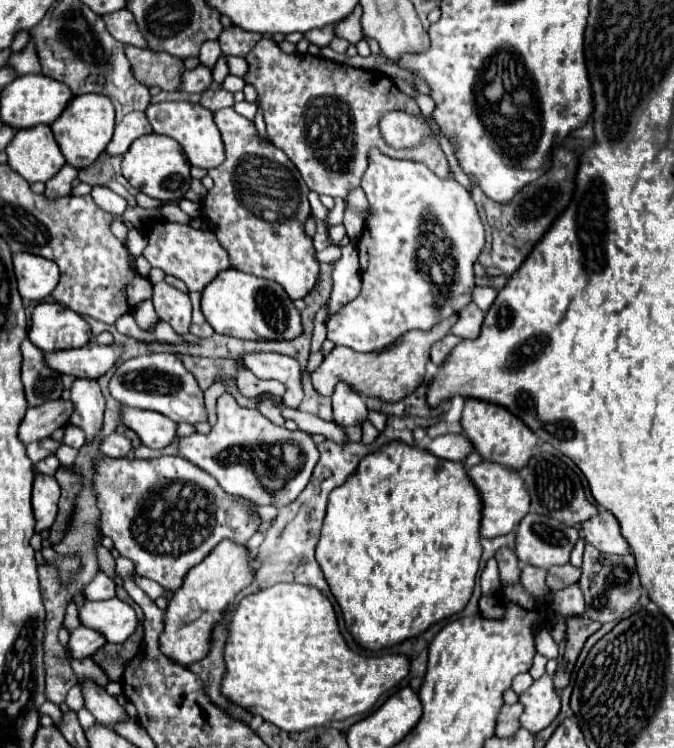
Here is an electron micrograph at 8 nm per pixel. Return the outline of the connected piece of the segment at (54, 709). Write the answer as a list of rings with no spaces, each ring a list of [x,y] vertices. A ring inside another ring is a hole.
[[[46,701],[43,705],[39,708],[39,714],[40,713],[46,713],[52,717],[54,720],[54,723],[56,726],[59,725],[61,718],[62,718],[62,712],[60,710],[59,705],[56,705],[52,702]]]

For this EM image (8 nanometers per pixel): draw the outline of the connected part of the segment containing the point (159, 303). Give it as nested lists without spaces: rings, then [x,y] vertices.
[[[158,282],[152,292],[152,302],[162,322],[168,322],[178,334],[188,334],[192,322],[192,304],[186,292],[180,292],[166,282]]]

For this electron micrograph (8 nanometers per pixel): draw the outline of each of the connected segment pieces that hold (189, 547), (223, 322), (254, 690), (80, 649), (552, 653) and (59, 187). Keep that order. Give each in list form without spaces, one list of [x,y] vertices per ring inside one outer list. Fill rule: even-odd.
[[[160,456],[154,460],[104,458],[96,468],[94,482],[98,492],[98,508],[102,512],[102,534],[114,540],[114,548],[120,556],[136,564],[138,576],[150,578],[166,590],[180,588],[186,572],[196,566],[220,540],[230,538],[238,544],[246,544],[260,526],[256,508],[246,508],[238,498],[224,492],[212,474],[182,456]]]
[[[236,268],[220,272],[202,290],[200,306],[206,322],[218,334],[228,334],[244,340],[292,340],[302,332],[300,312],[294,308],[292,300],[288,300],[288,294],[278,282],[256,278]]]
[[[282,582],[266,590],[246,596],[230,622],[224,660],[228,672],[222,682],[222,692],[236,704],[260,714],[266,722],[276,724],[286,732],[304,732],[308,728],[326,726],[332,720],[364,714],[374,708],[378,698],[398,686],[410,672],[410,660],[404,654],[364,656],[346,644],[338,632],[338,618],[332,602],[314,586]]]
[[[78,626],[72,634],[70,634],[70,650],[74,654],[74,658],[88,658],[92,656],[96,650],[100,650],[106,644],[104,636],[100,636],[100,632]]]
[[[542,628],[536,634],[536,648],[546,658],[558,658],[558,644],[554,642],[554,638],[550,636],[550,632],[546,628]]]
[[[66,164],[52,180],[46,182],[46,190],[44,196],[46,198],[60,198],[60,196],[68,196],[72,190],[72,180],[78,176],[78,170],[72,168],[70,164]]]

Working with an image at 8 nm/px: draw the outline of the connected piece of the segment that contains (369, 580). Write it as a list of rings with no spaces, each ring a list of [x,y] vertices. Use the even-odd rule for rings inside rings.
[[[398,440],[382,446],[380,450],[372,452],[368,456],[364,456],[364,460],[360,460],[360,464],[358,464],[356,474],[352,474],[340,488],[336,488],[330,494],[326,518],[324,518],[324,524],[322,524],[322,536],[320,536],[318,546],[316,546],[316,560],[318,560],[326,580],[330,584],[334,598],[338,600],[338,604],[342,608],[346,626],[350,628],[356,642],[360,646],[368,648],[368,650],[380,650],[380,648],[392,646],[396,642],[402,642],[406,638],[418,636],[420,632],[424,632],[434,622],[440,622],[442,618],[460,612],[472,596],[472,588],[474,588],[478,566],[480,566],[480,556],[482,556],[480,496],[476,496],[476,488],[472,488],[472,484],[468,484],[468,470],[464,468],[464,464],[452,462],[452,460],[440,460],[440,458],[428,454],[426,450],[418,448],[418,446],[410,446],[410,444],[398,442]]]

